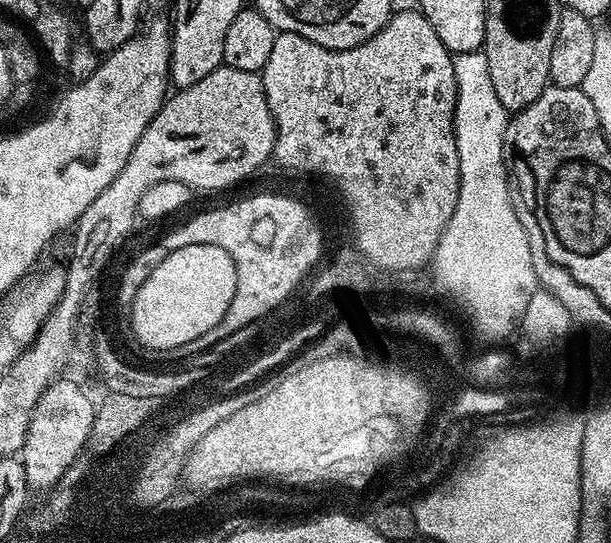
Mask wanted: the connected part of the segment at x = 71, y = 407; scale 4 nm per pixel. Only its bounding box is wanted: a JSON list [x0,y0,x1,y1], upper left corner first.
[18,379,96,490]

